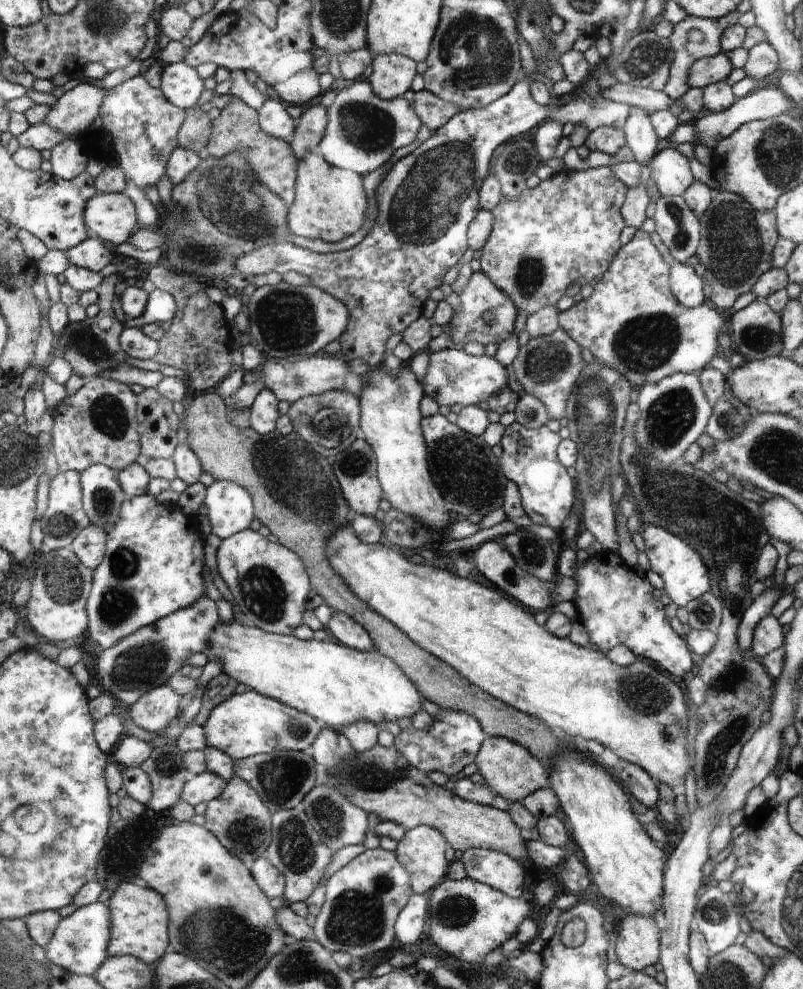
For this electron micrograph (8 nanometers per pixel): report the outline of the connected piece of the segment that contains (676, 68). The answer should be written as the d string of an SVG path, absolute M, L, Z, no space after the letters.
M737 10L717 19L703 19L694 15L688 15L684 20L677 22L674 30L669 37L673 46L675 57L669 70L669 77L662 91L666 96L679 99L690 88L689 86L689 68L700 60L700 58L711 57L722 52L720 39L725 28L735 25L738 22L739 13Z

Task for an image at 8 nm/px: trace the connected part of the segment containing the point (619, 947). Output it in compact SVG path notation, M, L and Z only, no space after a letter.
M623 913L625 920L616 926L616 956L626 968L642 971L650 964L656 965L661 955L662 939L658 924L652 915Z

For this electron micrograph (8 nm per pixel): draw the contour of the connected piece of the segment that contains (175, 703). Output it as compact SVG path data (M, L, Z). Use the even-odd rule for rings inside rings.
M175 683L159 686L125 712L138 726L151 732L162 732L180 716L180 693Z

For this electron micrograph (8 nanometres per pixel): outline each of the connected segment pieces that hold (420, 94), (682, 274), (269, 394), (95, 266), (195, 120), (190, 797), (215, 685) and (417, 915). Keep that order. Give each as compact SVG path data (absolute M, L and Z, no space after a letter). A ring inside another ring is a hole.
M426 89L414 93L412 105L421 122L433 129L440 128L462 111L457 104L442 100Z
M674 262L670 270L670 283L671 291L680 304L693 309L704 302L702 286L707 284L702 284L702 280L696 276L694 266Z
M262 389L249 408L249 427L255 429L260 435L273 433L279 417L278 403L279 400L270 389Z
M90 237L67 253L73 265L96 272L102 272L108 264L116 260L116 254L106 246L101 237Z
M187 108L179 134L180 147L198 152L207 146L211 136L211 120L201 108Z
M206 770L203 773L193 775L192 780L188 780L186 787L184 787L182 799L193 807L200 802L209 803L220 796L226 783L219 776Z
M224 671L210 680L207 687L203 690L202 706L194 717L193 722L203 727L211 710L217 704L230 698L235 693L236 686L238 686L238 682L230 678Z
M414 893L408 899L408 904L403 908L402 914L396 920L396 938L403 949L414 945L424 930L426 910L428 910L426 894Z

